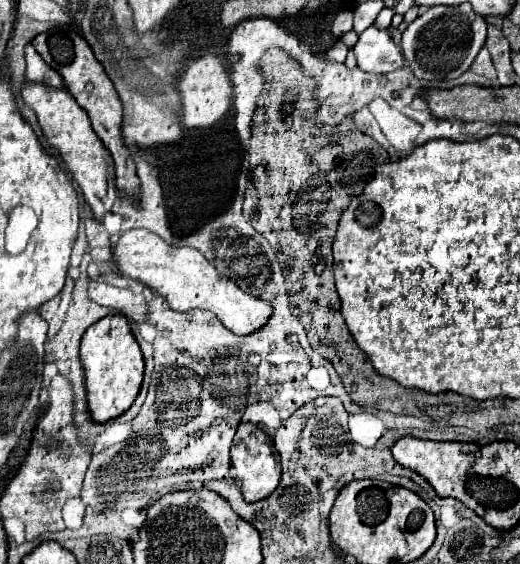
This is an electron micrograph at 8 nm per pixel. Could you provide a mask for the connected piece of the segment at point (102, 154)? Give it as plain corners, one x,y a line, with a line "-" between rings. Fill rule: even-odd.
26,83
22,87
22,97
24,103
32,107
34,113
38,115
48,145
60,151
72,179
80,185
84,193
84,201
90,205
94,219
102,221
102,217
112,211
112,205
118,199
118,189
114,187
114,161
110,151
94,133
86,111
76,103
76,99
66,89
50,89
40,83
38,85
-
108,179
110,179
110,187
108,187

